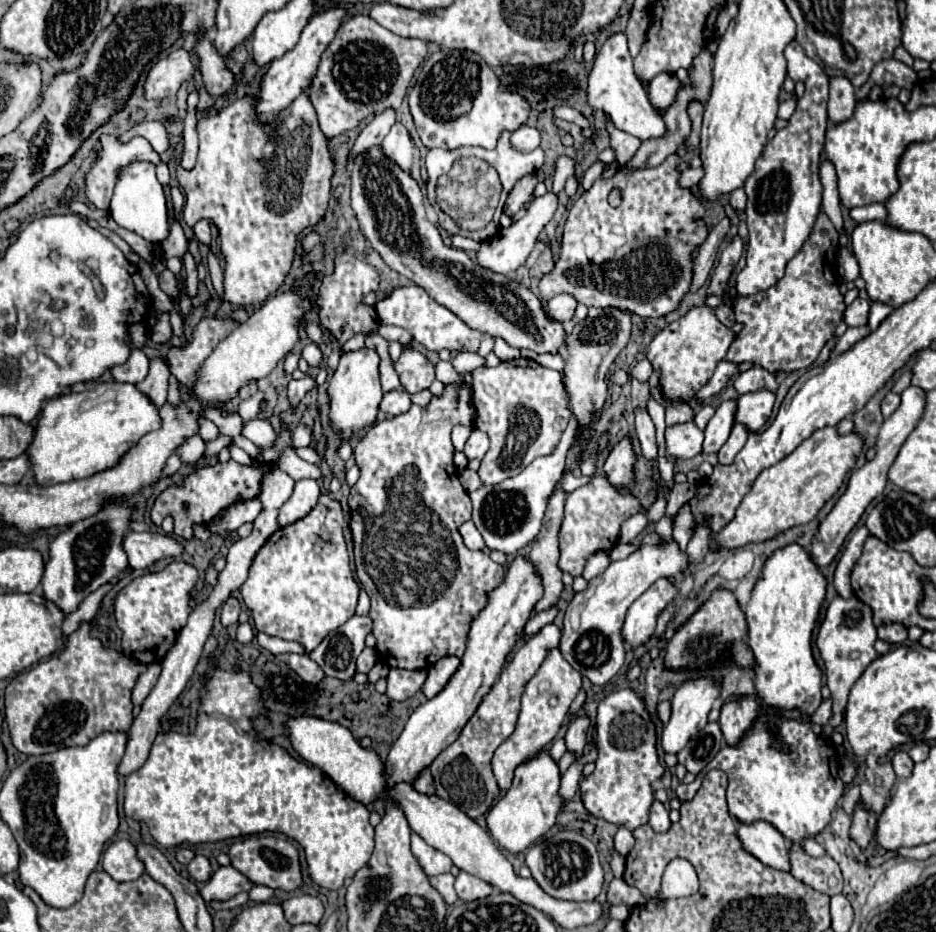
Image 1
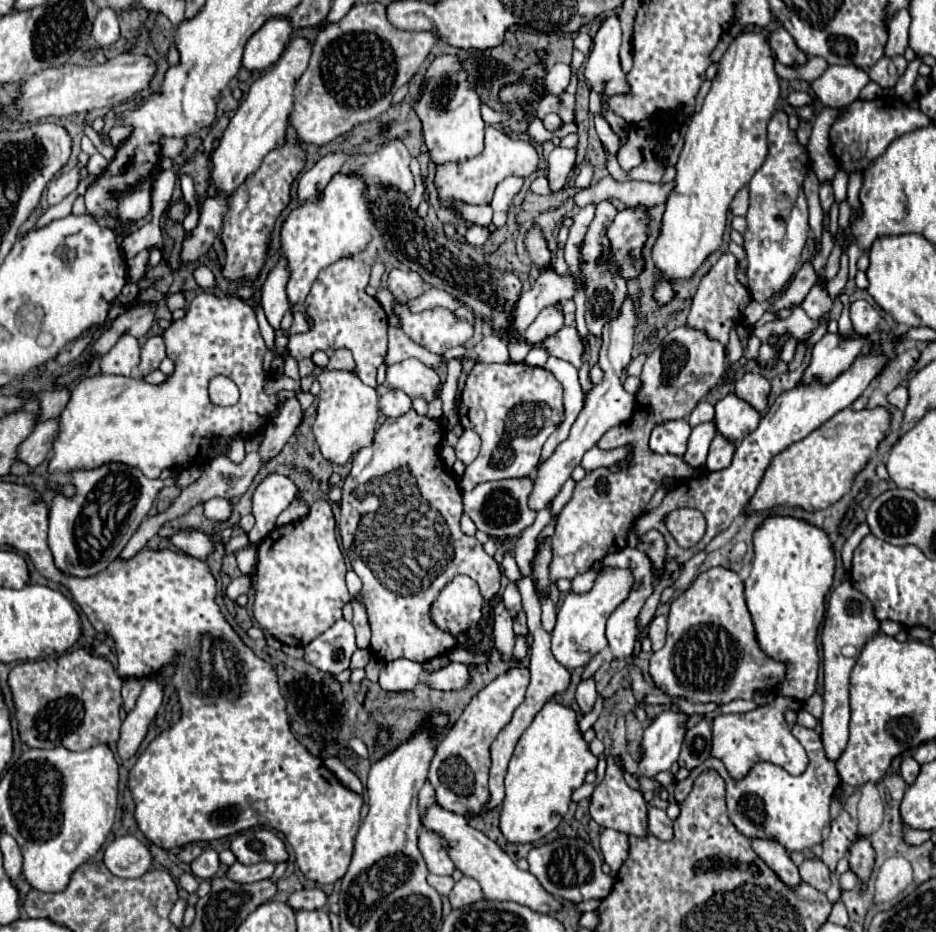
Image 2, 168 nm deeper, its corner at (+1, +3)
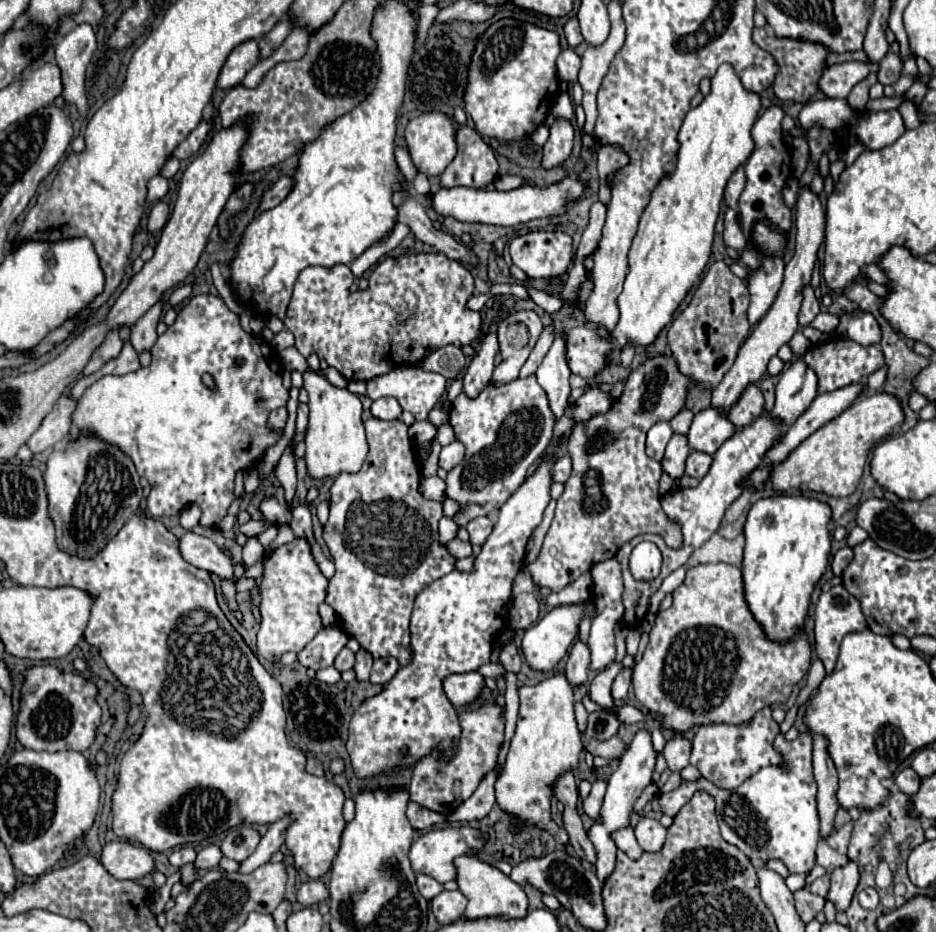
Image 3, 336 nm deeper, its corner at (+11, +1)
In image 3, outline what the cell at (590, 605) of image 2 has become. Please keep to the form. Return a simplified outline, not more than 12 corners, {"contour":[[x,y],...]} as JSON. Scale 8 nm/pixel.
{"contour":[[592,601],[554,607],[522,639],[536,671],[554,671],[594,619]]}

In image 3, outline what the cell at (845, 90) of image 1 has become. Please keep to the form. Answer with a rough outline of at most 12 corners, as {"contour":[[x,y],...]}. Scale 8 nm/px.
{"contour":[[846,61],[824,67],[826,97],[848,97],[854,85],[878,72],[877,63]]}

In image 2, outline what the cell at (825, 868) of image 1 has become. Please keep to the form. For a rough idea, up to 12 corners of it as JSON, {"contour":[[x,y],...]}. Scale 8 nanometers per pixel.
{"contour":[[806,859],[800,877],[826,893],[830,871],[820,859]]}

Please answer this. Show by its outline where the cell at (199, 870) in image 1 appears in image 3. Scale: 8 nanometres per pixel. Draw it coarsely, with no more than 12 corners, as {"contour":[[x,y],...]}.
{"contour":[[216,845],[198,851],[194,867],[198,871],[218,867],[222,851]]}

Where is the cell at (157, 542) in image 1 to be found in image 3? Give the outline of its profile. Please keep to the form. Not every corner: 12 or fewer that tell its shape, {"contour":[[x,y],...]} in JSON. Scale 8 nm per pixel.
{"contour":[[186,531],[180,553],[190,565],[234,577],[232,561],[208,537]]}

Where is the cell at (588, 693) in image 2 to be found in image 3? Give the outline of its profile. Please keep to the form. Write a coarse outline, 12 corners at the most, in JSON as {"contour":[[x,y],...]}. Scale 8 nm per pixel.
{"contour":[[576,641],[568,653],[566,679],[572,687],[588,681],[590,649]]}

